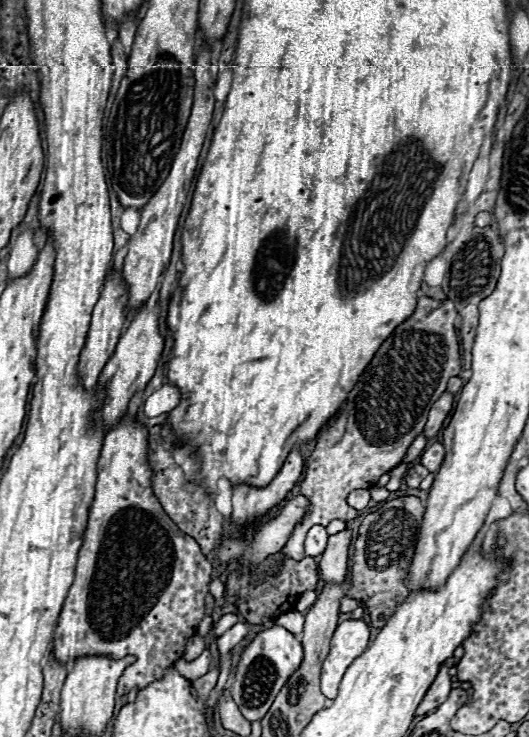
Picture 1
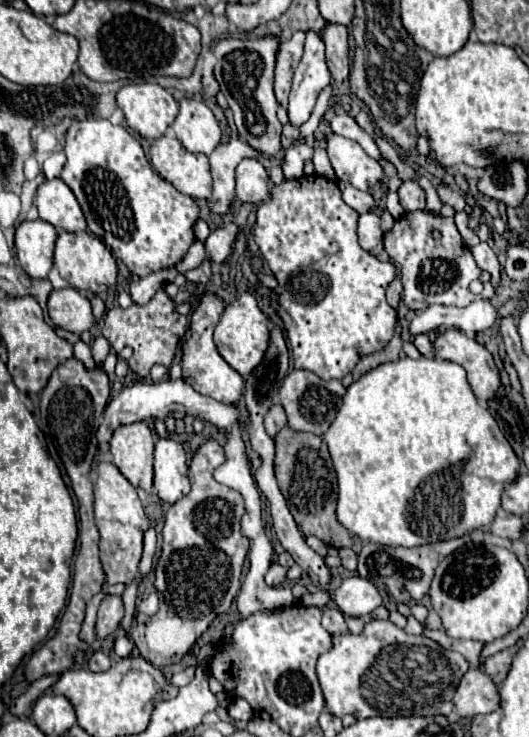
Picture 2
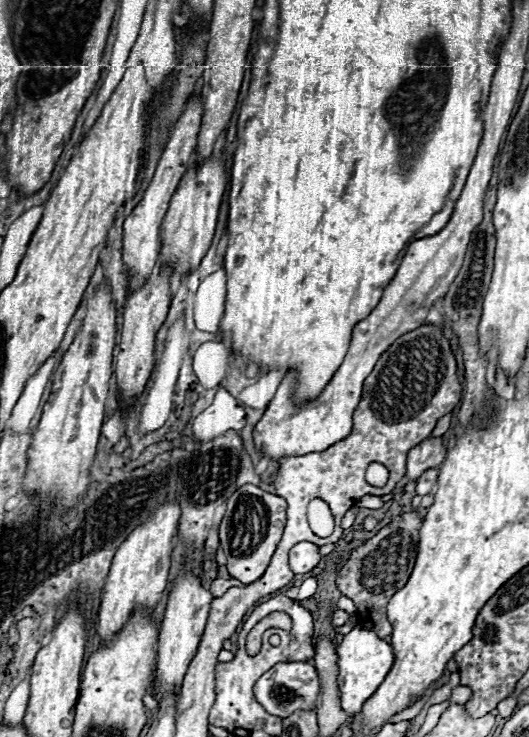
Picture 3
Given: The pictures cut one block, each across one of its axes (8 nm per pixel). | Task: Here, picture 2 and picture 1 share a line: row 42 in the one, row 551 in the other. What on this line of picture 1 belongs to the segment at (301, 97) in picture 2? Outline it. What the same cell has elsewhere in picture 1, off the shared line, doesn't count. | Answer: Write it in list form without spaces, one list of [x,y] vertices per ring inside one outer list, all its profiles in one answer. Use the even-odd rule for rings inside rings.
[[[322,526],[310,528],[310,532],[306,536],[306,556],[320,556],[326,548],[326,540],[328,540],[326,528],[322,528]]]

